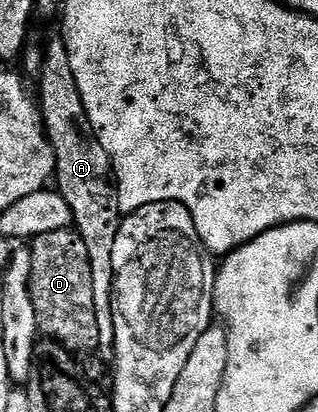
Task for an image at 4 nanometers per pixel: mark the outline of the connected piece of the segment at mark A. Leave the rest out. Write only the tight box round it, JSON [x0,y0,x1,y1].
[37,37,125,357]

